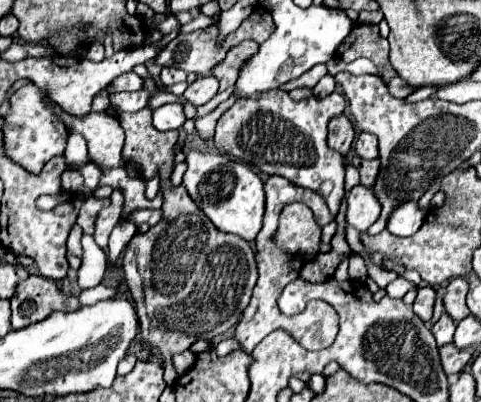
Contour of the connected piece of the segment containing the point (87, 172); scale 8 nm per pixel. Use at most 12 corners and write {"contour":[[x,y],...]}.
{"contour":[[93,163],[81,167],[81,175],[89,189],[97,189],[101,169]]}

